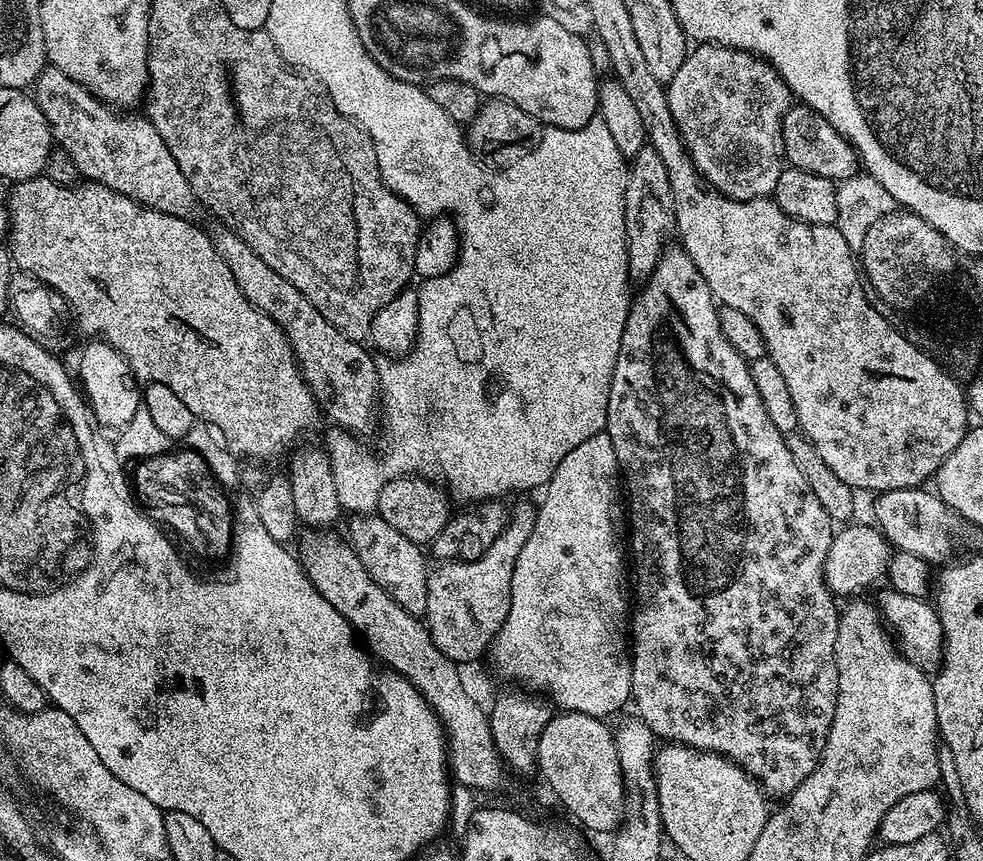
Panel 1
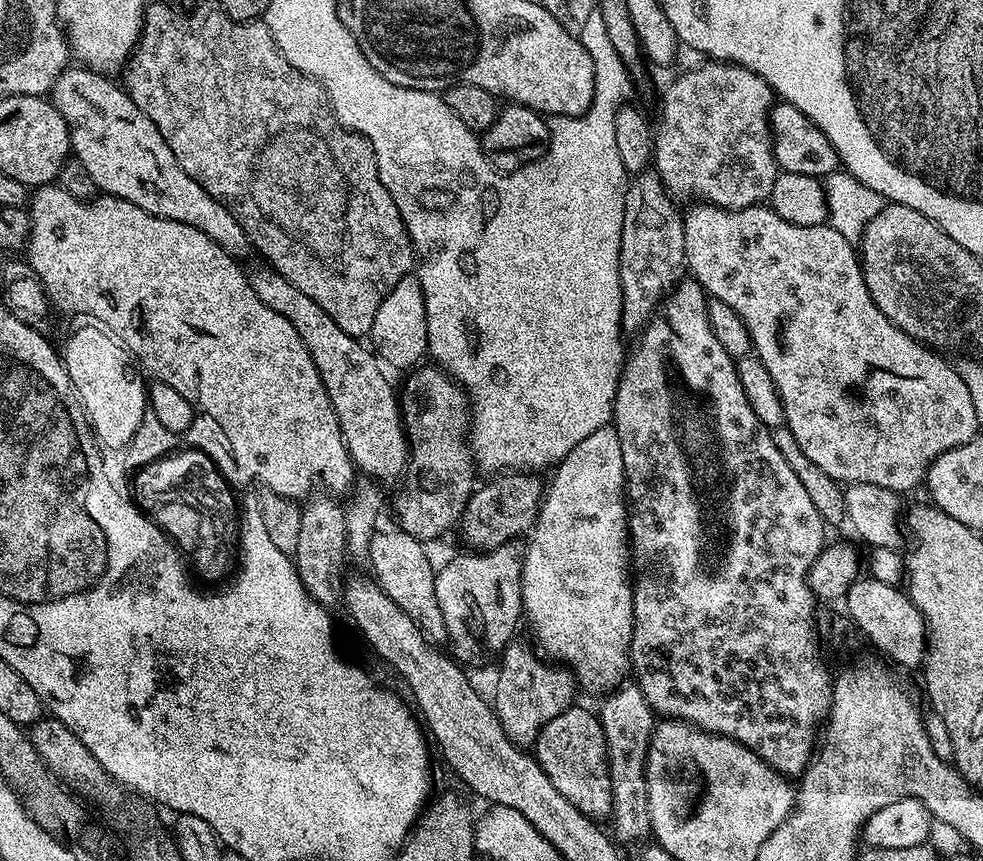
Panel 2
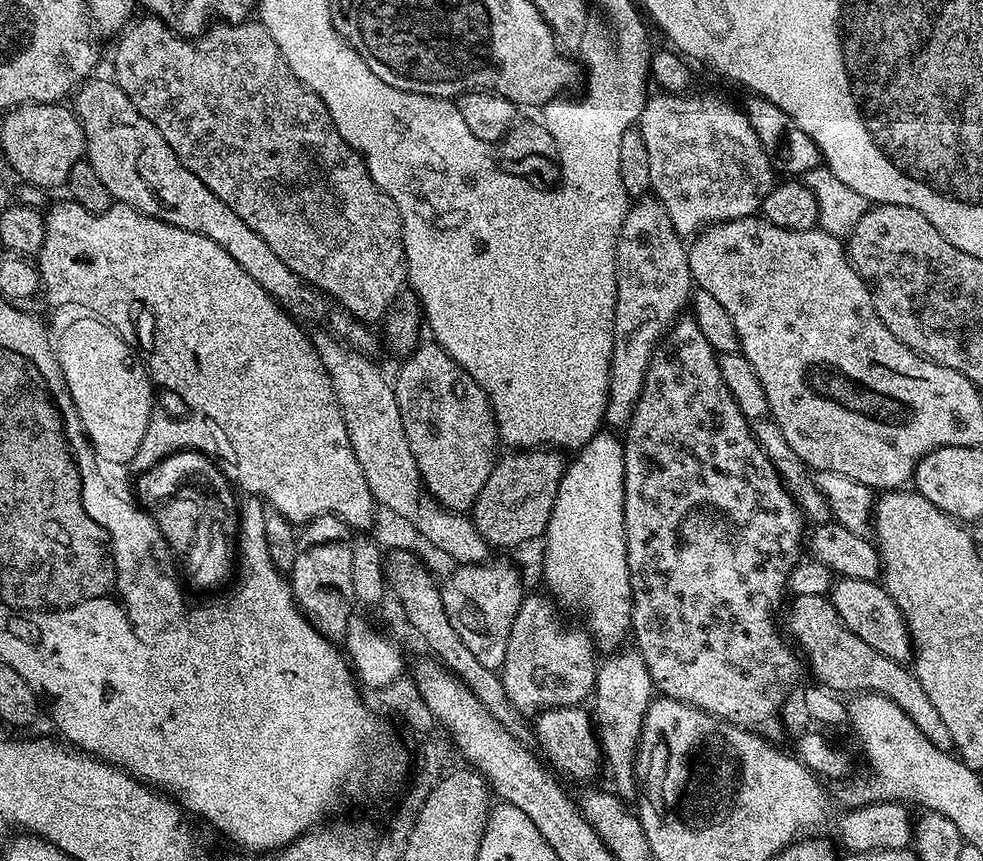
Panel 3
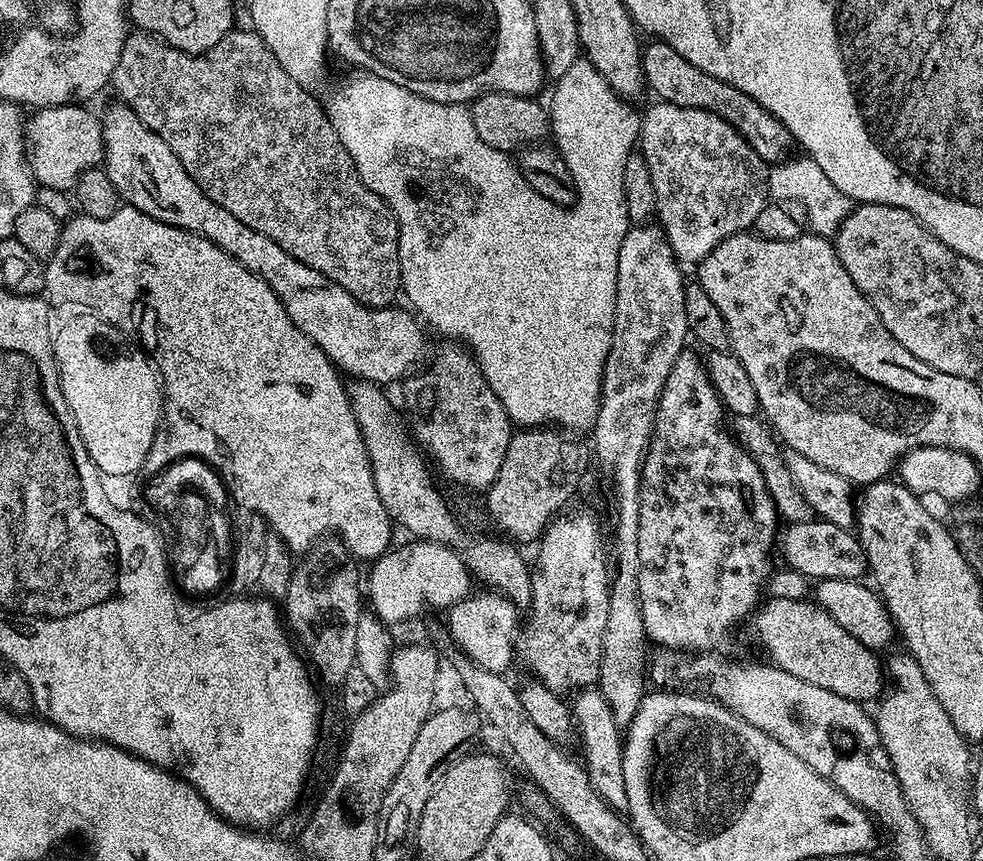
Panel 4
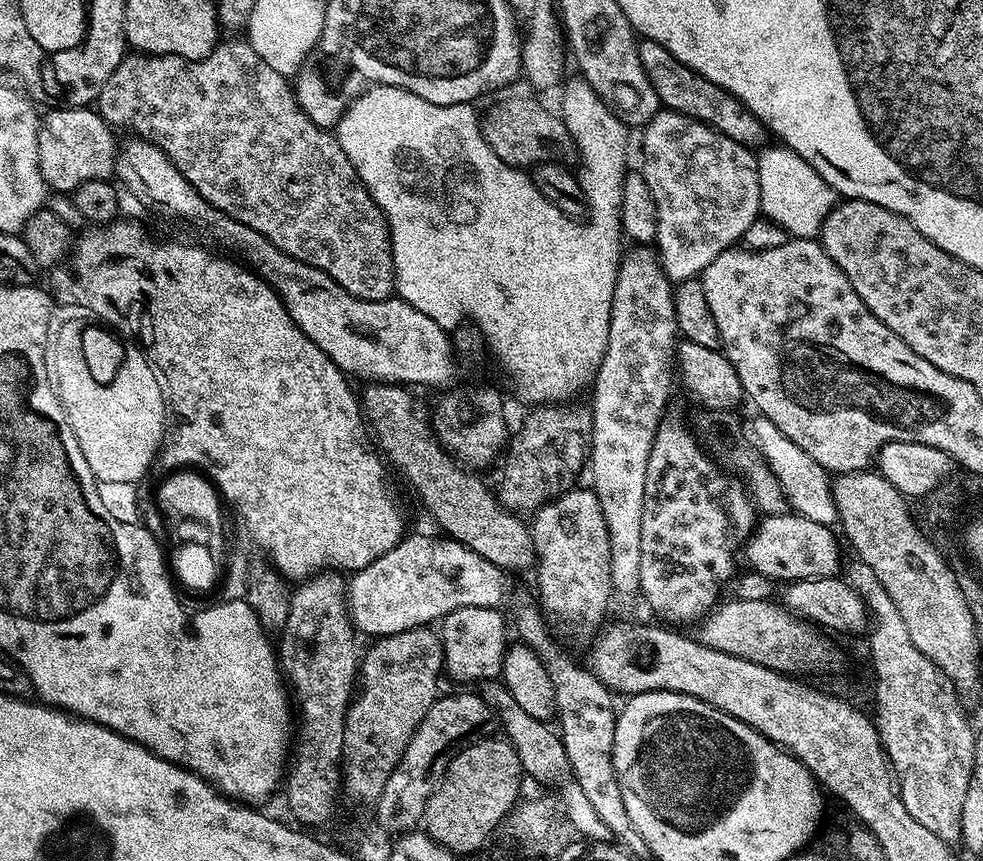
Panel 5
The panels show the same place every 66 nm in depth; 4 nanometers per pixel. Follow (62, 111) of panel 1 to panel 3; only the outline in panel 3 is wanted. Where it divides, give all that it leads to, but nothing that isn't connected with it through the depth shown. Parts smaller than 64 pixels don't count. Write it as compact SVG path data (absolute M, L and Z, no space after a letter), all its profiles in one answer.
M89 78L74 93L74 111L84 131L84 151L90 166L98 174L99 180L110 190L113 201L128 204L144 216L153 216L170 226L178 226L182 230L190 230L194 234L202 234L210 238L210 242L218 242L258 286L262 286L277 304L288 309L295 317L305 316L308 320L316 320L328 312L329 301L324 293L316 291L306 283L257 232L250 230L214 190L210 190L198 178L198 174L190 174L186 166L170 150L166 138L126 98L115 79L96 80Z

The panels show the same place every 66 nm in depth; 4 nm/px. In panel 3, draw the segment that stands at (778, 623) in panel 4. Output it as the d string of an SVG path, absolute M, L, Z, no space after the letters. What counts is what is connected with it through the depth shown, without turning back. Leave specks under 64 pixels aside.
M814 594L792 596L787 608L787 635L790 637L791 643L802 653L807 667L808 664L812 667L813 674L820 679L817 681L823 687L833 694L879 692L880 695L894 701L899 708L903 708L905 714L914 722L914 726L918 726L918 730L922 730L924 737L937 750L940 752L949 751L950 741L946 730L946 722L942 722L941 716L938 715L938 709L934 707L934 702L930 702L930 697L926 695L926 690L922 690L922 682L918 682L916 673L911 667L905 666L901 661L894 658L886 658L886 654L878 654L878 650L874 650L874 646L869 646L866 642L862 642L862 638L858 638L858 634L854 634L854 630L850 630L846 626L846 622L842 622L842 618L838 618L838 610L834 610L834 606L828 596L815 596Z

